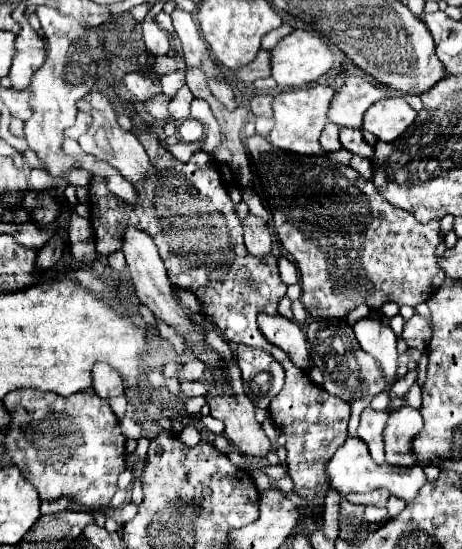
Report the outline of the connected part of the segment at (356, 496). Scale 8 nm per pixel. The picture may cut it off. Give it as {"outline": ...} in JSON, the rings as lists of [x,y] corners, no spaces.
{"outline":[[[375,489],[375,491],[369,491],[369,493],[351,493],[351,495],[345,495],[345,499],[349,503],[357,503],[357,505],[377,505],[377,507],[385,507],[389,495],[391,493],[387,489]]]}

